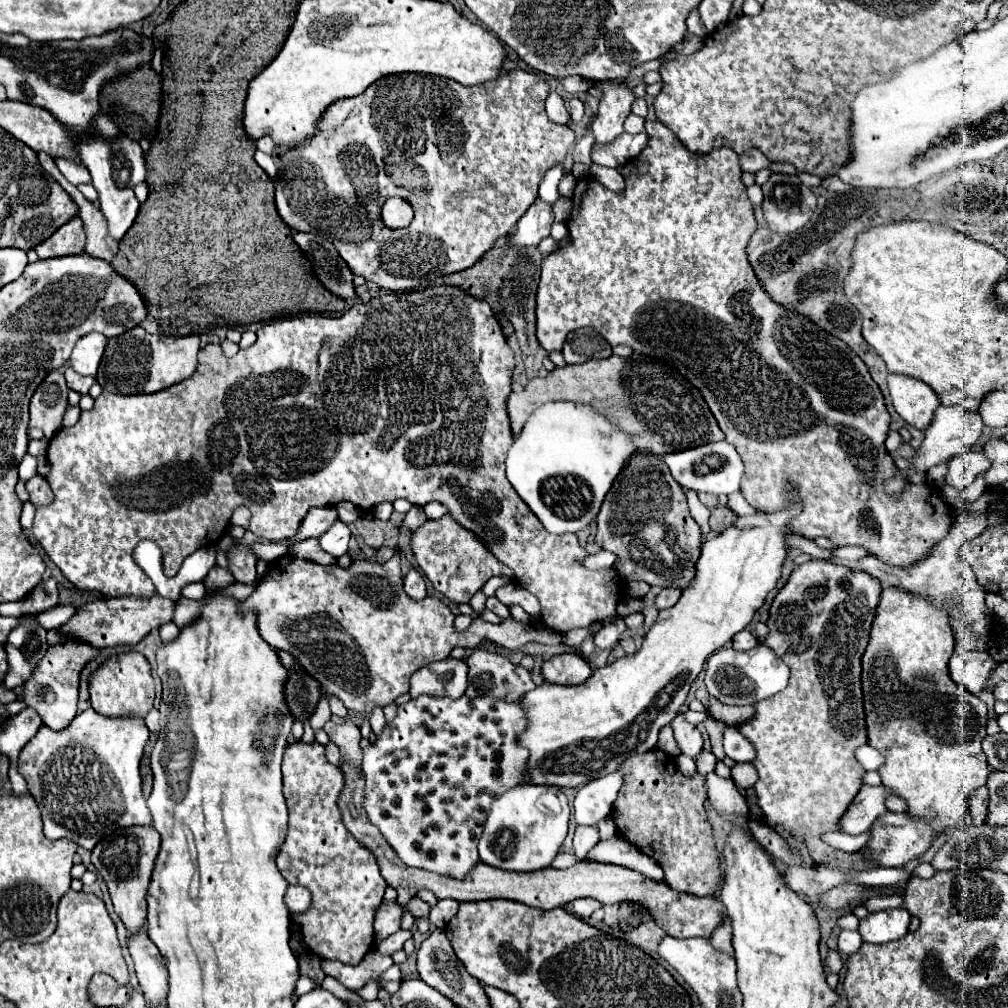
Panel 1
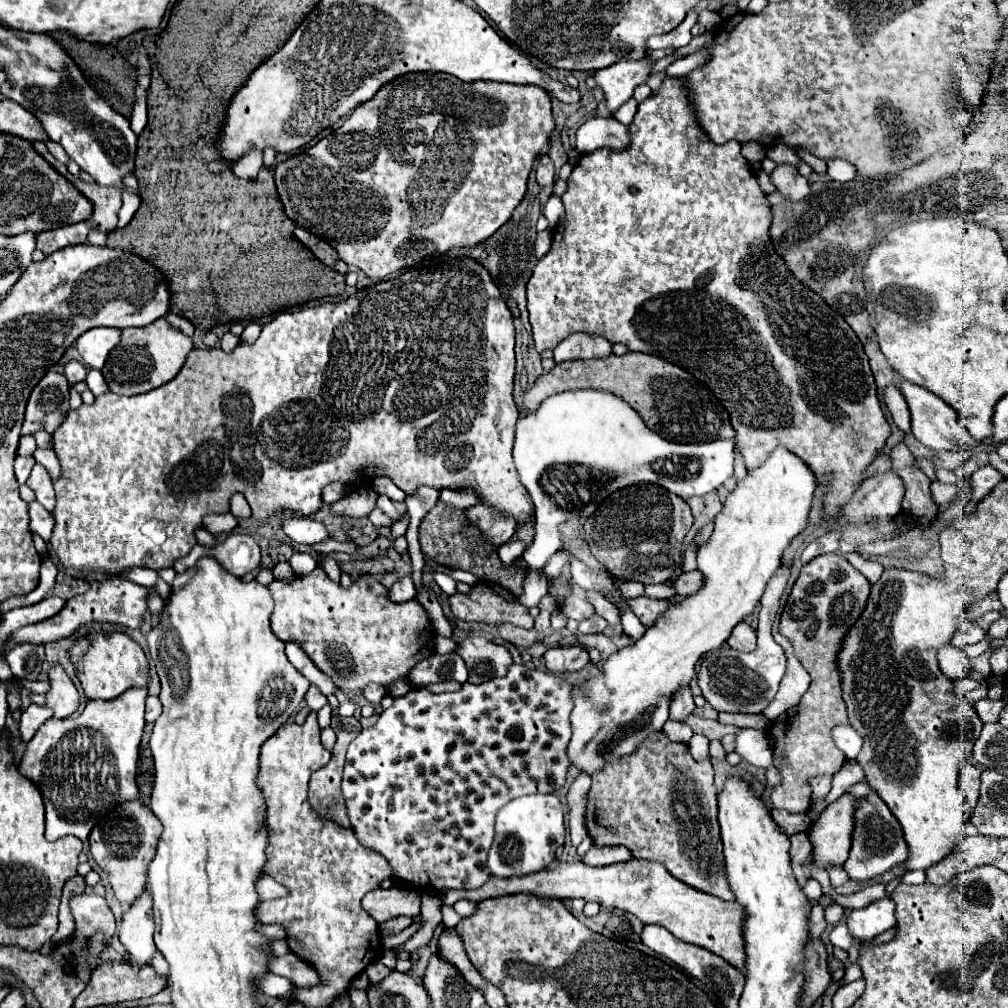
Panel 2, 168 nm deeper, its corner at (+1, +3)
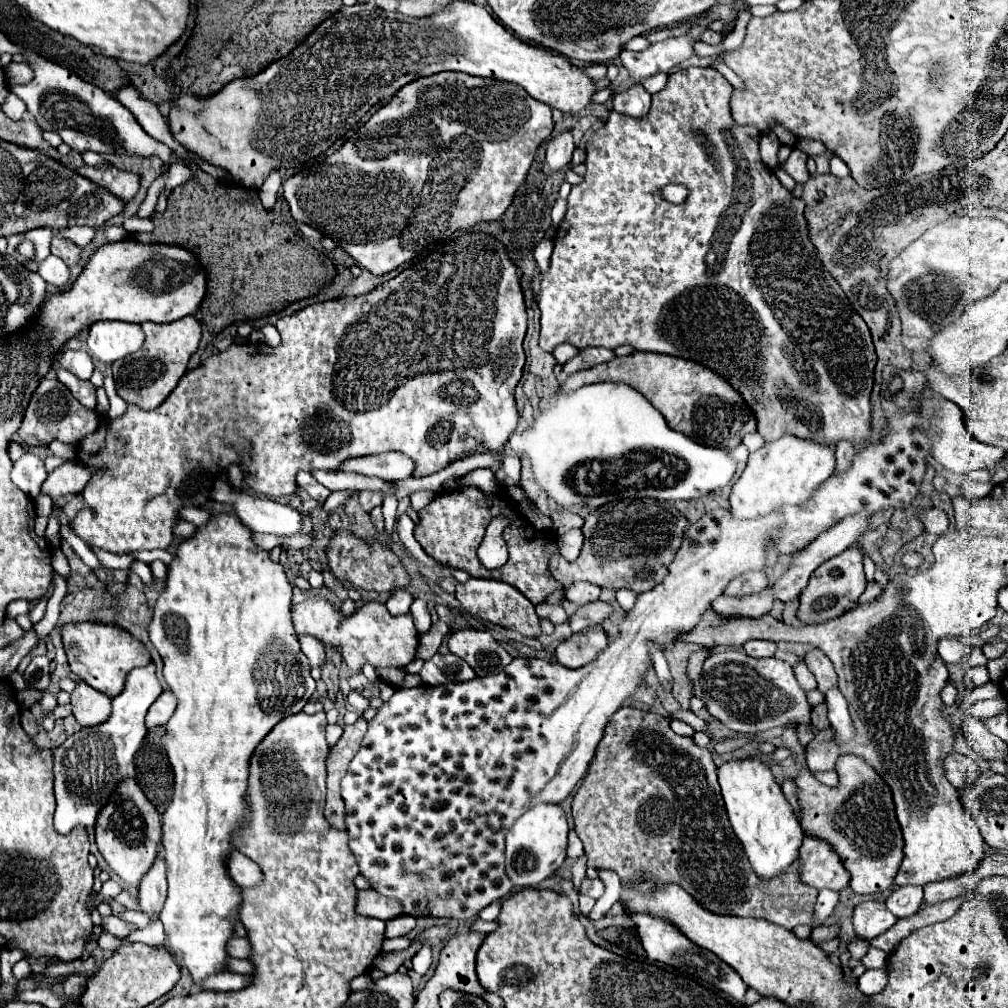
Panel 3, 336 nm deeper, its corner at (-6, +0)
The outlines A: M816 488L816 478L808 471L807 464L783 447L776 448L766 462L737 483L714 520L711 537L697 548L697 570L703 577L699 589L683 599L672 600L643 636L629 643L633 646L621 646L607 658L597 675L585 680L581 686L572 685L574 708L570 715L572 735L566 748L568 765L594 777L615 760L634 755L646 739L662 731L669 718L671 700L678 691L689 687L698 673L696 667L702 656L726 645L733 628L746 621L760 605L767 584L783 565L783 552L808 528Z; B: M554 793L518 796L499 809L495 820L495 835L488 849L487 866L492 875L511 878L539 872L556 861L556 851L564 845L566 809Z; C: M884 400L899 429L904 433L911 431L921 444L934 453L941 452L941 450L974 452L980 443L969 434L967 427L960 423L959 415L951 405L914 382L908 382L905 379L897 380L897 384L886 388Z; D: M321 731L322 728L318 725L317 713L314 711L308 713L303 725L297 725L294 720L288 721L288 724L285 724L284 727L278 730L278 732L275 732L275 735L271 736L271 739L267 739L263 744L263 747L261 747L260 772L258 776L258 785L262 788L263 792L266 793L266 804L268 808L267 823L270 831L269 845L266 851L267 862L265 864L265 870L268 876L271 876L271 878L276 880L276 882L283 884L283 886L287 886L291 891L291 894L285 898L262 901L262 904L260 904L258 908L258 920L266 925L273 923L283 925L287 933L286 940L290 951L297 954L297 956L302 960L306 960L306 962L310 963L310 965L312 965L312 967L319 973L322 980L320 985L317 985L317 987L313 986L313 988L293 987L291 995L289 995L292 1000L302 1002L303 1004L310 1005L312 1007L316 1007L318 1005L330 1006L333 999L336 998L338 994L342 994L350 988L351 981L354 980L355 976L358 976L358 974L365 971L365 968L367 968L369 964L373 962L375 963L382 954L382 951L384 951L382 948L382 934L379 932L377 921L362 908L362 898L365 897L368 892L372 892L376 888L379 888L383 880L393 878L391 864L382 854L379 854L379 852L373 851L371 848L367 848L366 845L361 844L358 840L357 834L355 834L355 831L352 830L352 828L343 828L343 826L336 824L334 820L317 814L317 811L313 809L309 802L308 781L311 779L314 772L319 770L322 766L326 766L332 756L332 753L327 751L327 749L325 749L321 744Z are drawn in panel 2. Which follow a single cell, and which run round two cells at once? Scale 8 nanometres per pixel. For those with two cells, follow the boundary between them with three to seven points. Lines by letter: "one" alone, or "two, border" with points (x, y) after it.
A: one
B: one
C: two, border (897, 384), (897, 389), (909, 413), (910, 430)
D: one

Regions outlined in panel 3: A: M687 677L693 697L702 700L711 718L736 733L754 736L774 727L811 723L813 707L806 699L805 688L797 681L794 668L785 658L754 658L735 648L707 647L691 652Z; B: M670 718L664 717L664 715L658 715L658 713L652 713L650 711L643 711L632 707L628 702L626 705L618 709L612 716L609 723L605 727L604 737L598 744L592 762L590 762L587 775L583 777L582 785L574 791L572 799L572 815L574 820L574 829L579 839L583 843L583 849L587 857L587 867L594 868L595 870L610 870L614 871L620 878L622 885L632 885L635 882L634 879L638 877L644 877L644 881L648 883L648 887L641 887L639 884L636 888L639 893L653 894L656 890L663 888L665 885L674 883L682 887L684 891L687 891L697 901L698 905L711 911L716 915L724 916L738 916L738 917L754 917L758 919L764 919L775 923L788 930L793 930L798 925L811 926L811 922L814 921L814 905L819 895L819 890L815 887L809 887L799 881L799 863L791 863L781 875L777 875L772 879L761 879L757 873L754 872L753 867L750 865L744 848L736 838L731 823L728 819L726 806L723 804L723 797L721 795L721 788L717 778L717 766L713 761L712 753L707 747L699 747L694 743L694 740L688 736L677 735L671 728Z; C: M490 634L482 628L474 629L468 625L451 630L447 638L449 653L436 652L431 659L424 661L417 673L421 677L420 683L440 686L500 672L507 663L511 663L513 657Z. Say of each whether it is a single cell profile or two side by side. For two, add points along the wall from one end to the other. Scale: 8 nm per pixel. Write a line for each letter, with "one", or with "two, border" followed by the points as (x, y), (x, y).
A: two, border (714, 648), (704, 660), (697, 677), (690, 683)
B: one
C: two, border (449, 653), (452, 652), (459, 656), (476, 675)

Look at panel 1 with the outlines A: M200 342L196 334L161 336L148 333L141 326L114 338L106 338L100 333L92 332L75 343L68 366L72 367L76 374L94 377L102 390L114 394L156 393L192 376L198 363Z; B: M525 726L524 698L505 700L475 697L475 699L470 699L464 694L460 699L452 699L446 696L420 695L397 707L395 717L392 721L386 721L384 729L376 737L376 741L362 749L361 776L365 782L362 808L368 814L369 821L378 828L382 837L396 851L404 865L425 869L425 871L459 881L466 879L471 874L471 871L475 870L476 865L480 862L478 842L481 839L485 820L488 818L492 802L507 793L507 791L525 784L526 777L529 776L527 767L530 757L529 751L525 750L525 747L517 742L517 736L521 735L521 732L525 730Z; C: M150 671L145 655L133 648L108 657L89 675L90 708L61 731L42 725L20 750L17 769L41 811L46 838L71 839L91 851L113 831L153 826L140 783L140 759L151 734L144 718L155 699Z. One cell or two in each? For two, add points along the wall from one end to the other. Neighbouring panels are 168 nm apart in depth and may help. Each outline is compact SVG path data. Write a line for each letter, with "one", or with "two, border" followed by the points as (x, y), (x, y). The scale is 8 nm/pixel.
A: two, border (109, 338), (105, 344), (95, 378)
B: one
C: two, border (91, 705), (106, 717), (137, 715), (143, 718)

